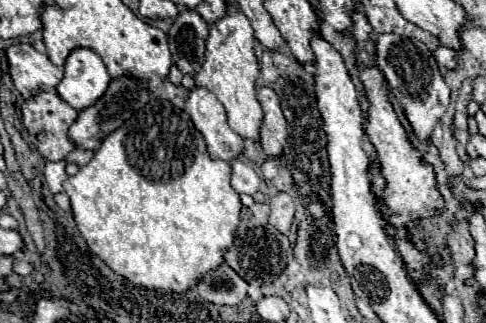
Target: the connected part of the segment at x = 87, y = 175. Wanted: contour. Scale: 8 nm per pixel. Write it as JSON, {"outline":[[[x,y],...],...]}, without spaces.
{"outline":[[[151,100],[151,102],[147,102],[147,106],[143,106],[139,112],[135,112],[121,128],[117,128],[113,134],[109,134],[101,142],[101,146],[97,148],[95,158],[89,164],[81,166],[81,170],[75,176],[69,176],[63,182],[63,190],[67,192],[67,196],[71,200],[73,218],[77,222],[79,232],[83,234],[83,240],[87,242],[91,252],[95,252],[115,274],[127,278],[135,286],[153,288],[153,290],[187,292],[189,288],[197,286],[197,282],[199,282],[199,278],[203,278],[203,274],[207,274],[211,270],[217,270],[217,266],[221,266],[223,254],[227,252],[227,248],[231,246],[231,242],[235,238],[235,230],[239,226],[239,214],[241,214],[243,204],[241,204],[239,194],[233,190],[229,180],[231,180],[231,164],[223,162],[223,160],[211,160],[209,158],[205,140],[199,134],[199,130],[193,126],[189,114],[185,114],[181,108],[173,106],[167,100]]]}

